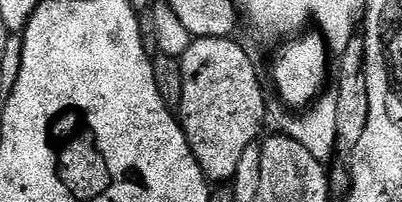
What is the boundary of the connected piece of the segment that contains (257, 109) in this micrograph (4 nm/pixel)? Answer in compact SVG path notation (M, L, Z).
M197 37L179 62L182 67L179 123L209 182L231 182L242 155L246 155L246 147L257 144L264 129L266 94L260 86L256 65L232 37Z

